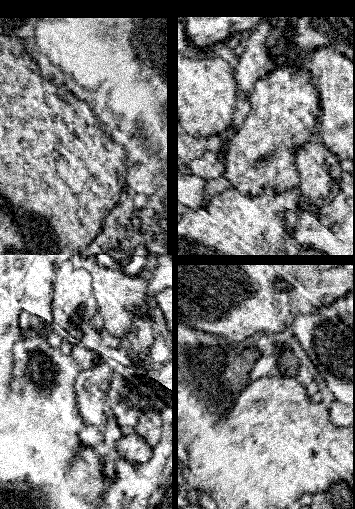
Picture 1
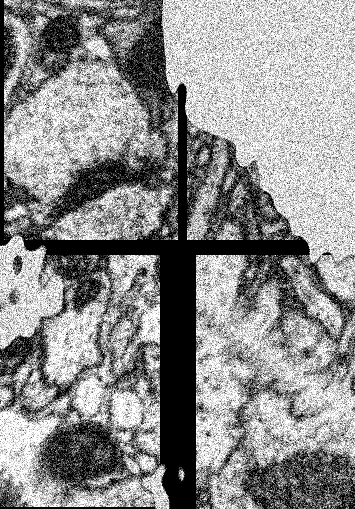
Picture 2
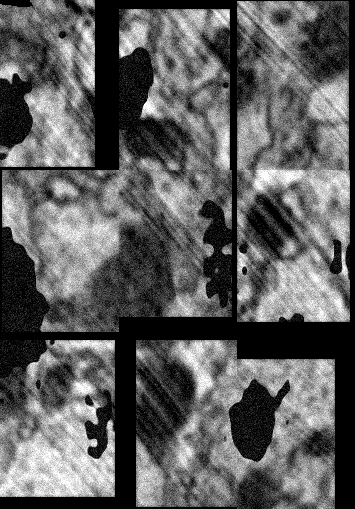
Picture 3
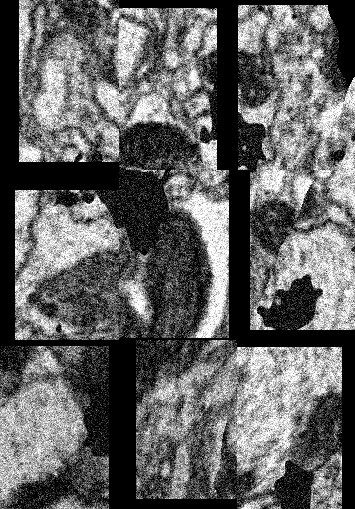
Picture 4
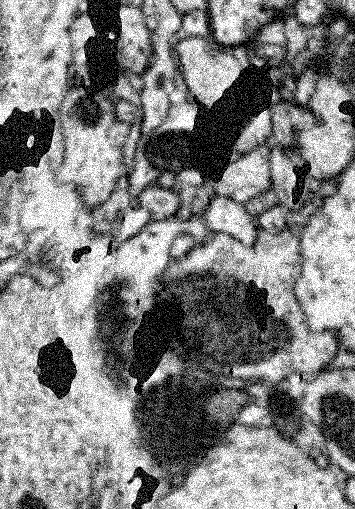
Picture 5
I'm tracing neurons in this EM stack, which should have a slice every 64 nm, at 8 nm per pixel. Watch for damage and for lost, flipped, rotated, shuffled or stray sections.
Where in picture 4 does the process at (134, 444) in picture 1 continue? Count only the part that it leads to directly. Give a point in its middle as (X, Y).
(180, 187)

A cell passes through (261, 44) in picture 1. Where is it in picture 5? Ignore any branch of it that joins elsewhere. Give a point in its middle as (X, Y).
(256, 130)

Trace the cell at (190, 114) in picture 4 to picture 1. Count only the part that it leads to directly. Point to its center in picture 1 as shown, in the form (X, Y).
(87, 359)

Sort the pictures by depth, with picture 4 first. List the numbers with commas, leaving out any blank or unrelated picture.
4, 2, 5, 3, 1

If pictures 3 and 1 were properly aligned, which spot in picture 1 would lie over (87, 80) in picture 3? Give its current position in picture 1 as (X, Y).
(219, 119)

